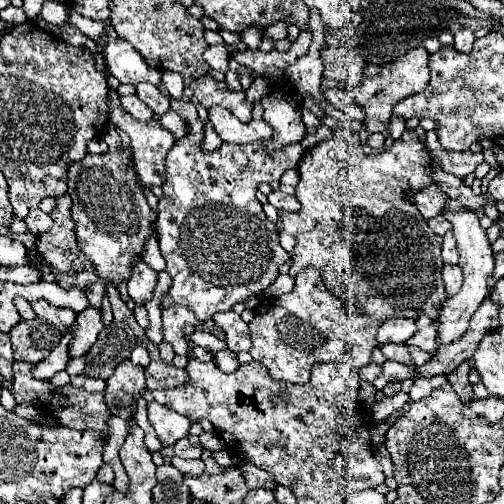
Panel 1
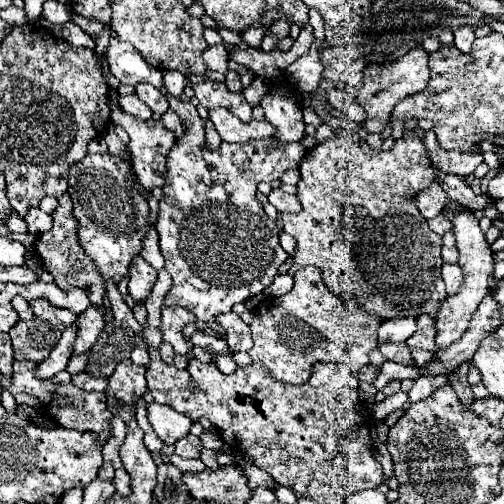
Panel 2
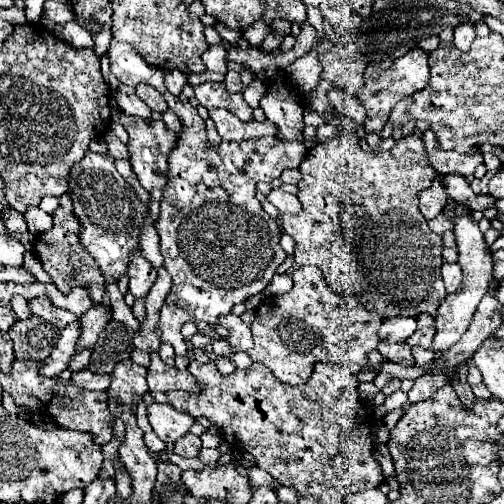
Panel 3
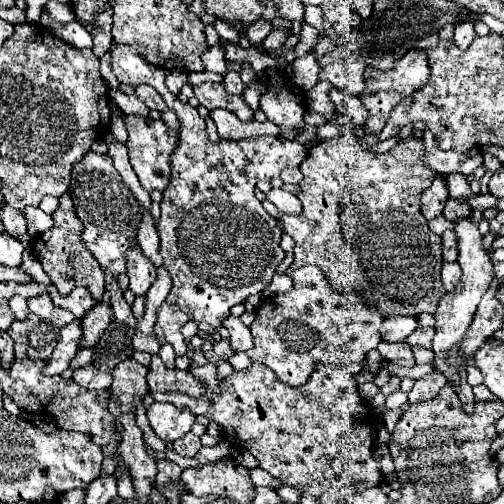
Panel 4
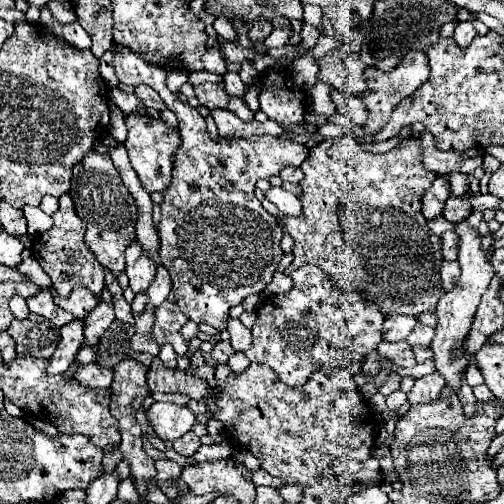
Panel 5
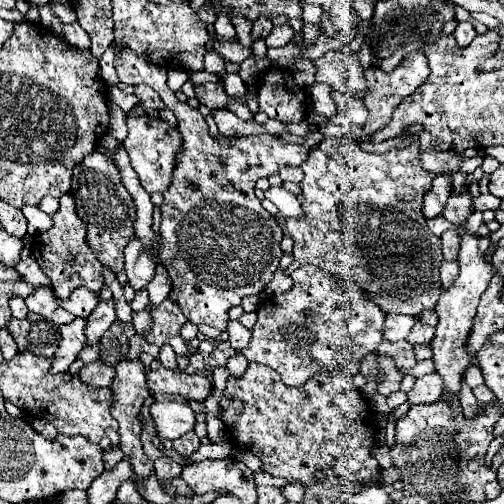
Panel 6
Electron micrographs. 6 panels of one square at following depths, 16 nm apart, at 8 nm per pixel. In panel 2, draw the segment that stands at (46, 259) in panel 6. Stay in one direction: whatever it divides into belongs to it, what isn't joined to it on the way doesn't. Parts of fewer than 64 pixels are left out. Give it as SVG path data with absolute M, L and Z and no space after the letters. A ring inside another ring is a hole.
M68 194L58 198L58 206L56 206L56 210L50 216L54 220L54 226L48 232L38 236L38 240L36 240L36 254L42 258L44 266L50 270L52 276L68 276L68 280L54 280L62 290L70 290L72 287L82 288L87 291L93 306L101 306L106 286L104 286L96 266L92 264L92 260L84 254L84 250L78 244L78 238L76 238L78 224L72 218L72 200L70 200Z

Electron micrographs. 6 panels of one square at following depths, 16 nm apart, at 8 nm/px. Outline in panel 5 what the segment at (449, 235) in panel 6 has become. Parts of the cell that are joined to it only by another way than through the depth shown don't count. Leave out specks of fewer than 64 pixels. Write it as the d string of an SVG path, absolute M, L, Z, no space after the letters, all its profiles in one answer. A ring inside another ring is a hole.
M448 230L442 234L442 254L444 260L456 260L458 256L458 240L456 240L456 232Z

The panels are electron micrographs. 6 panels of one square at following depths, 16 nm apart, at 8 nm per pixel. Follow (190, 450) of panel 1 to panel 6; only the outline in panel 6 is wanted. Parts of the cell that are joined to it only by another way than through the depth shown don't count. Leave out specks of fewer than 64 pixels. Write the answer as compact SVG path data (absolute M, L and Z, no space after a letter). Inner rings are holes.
M190 430L188 434L184 434L184 436L180 436L180 438L174 440L174 450L176 450L178 454L182 454L182 456L190 456L190 454L194 454L198 448L200 448L200 438L198 438L192 430Z

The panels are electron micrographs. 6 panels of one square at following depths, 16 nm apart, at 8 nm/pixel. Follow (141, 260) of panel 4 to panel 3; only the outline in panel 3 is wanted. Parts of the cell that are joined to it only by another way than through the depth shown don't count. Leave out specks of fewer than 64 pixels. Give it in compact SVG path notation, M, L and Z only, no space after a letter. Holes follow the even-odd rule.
M136 252L136 256L132 256L132 264L128 264L128 278L130 294L134 298L146 298L152 284L156 282L156 270L142 258L140 252Z

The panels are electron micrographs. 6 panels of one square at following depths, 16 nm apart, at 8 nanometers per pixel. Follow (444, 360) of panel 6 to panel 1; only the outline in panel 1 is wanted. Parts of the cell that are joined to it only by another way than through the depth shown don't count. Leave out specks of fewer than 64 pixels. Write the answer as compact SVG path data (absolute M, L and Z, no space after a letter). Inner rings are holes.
M448 200L444 210L442 210L442 216L452 224L452 232L456 236L456 246L460 252L458 266L464 272L464 284L462 284L460 292L456 296L448 298L440 310L438 342L448 344L452 340L458 340L466 332L472 314L482 304L482 300L488 296L488 280L490 280L490 274L494 270L494 258L492 258L492 246L490 246L490 240L486 236L486 230L480 226L480 218L474 210L466 208L458 200Z

